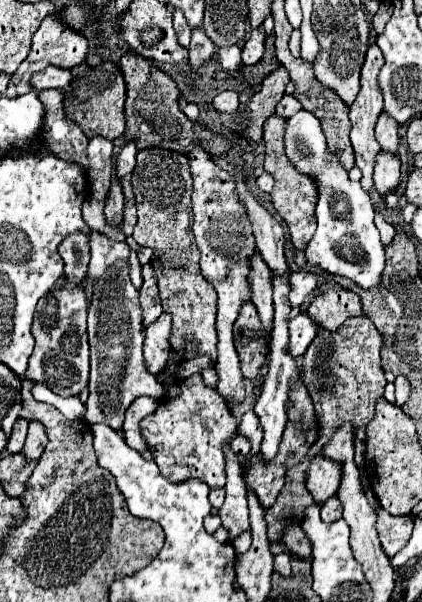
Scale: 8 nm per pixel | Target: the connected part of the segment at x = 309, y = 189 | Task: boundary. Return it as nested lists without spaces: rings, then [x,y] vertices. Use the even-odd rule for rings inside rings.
[[[264,129],[264,143],[266,143],[264,171],[274,177],[274,189],[270,193],[272,205],[274,205],[276,213],[288,225],[288,233],[290,233],[290,241],[292,241],[294,249],[304,249],[308,245],[308,241],[312,239],[314,231],[316,231],[316,217],[314,217],[314,205],[316,205],[316,199],[318,199],[316,183],[308,175],[298,173],[290,165],[290,161],[282,161],[282,155],[276,155],[276,137],[266,139],[266,129]]]

